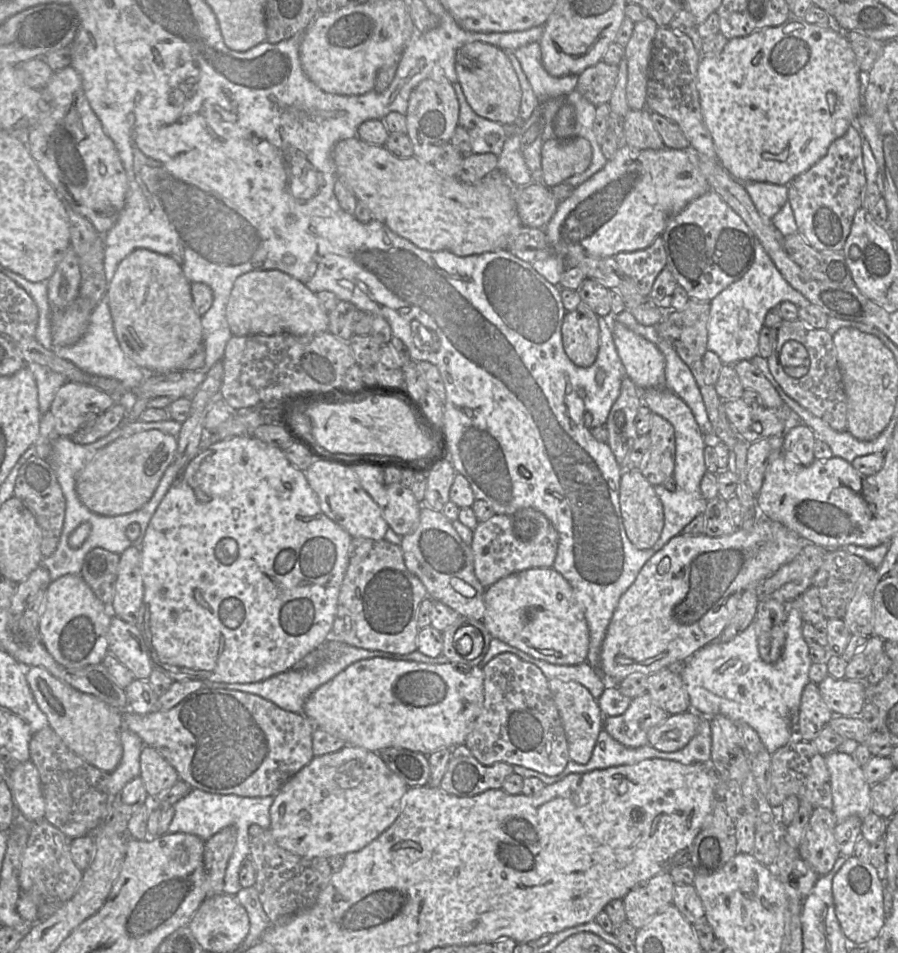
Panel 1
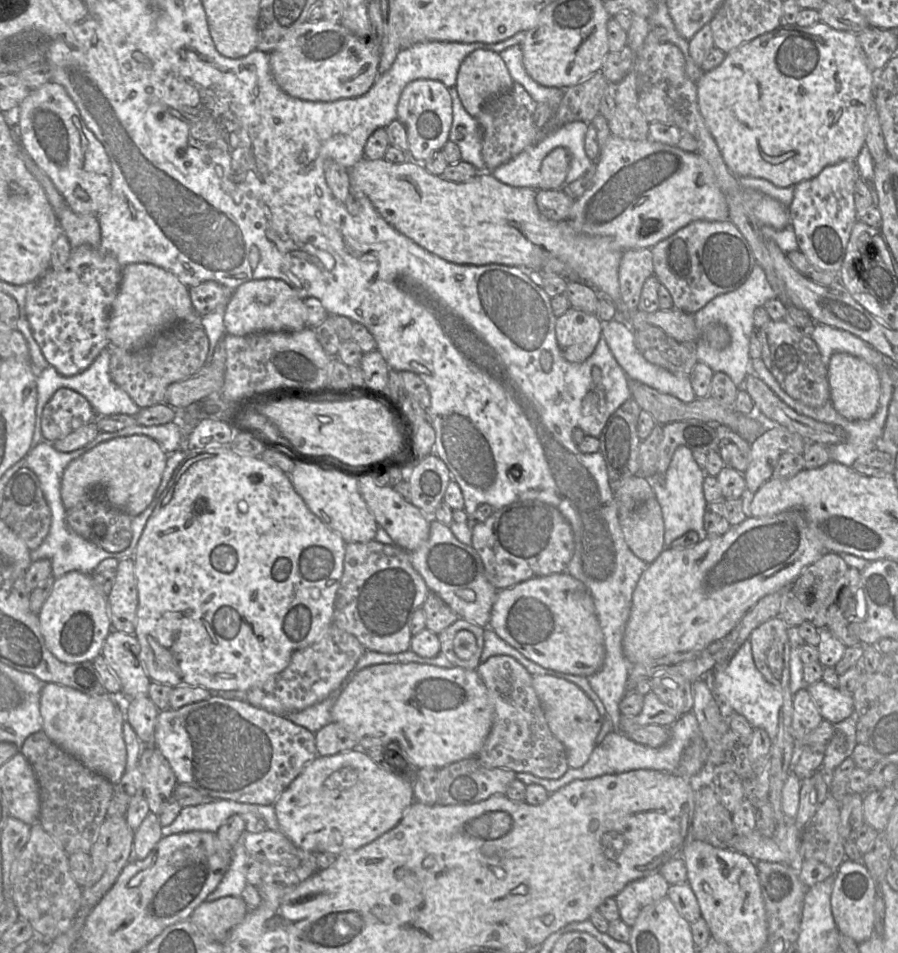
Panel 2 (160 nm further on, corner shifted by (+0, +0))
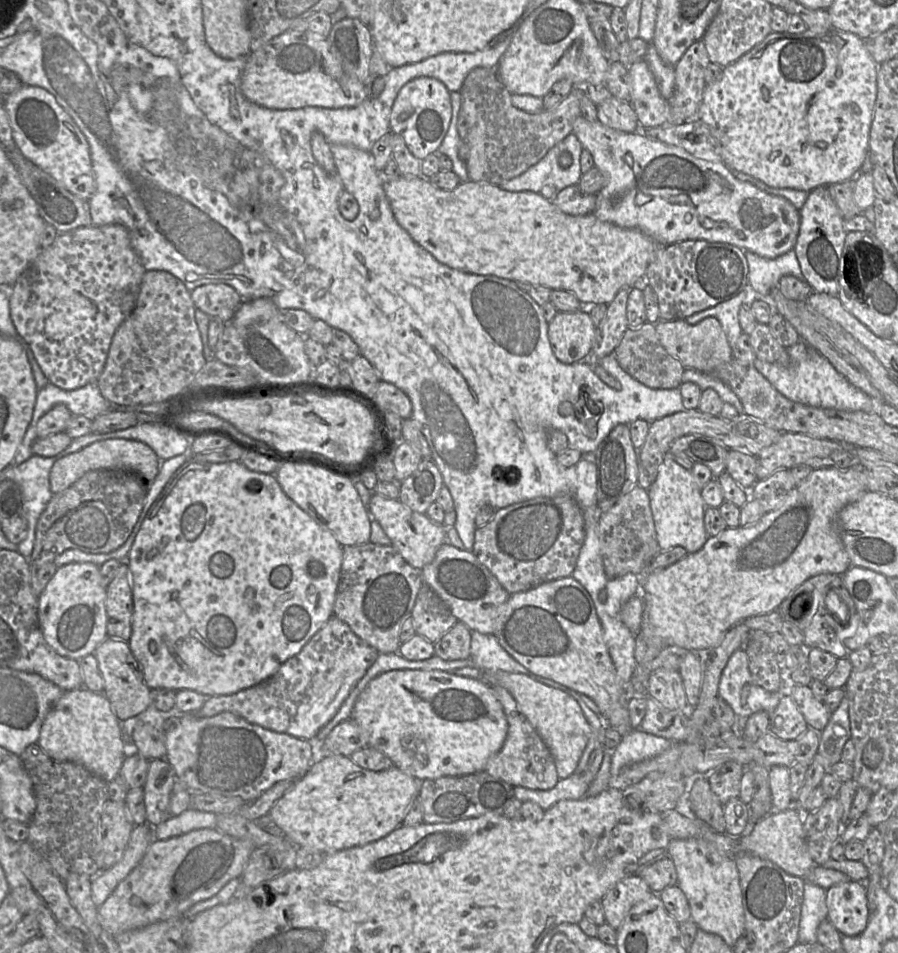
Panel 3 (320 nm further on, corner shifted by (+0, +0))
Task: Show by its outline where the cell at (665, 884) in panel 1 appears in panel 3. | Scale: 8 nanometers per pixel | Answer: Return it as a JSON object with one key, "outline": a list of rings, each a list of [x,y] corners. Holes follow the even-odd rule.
{"outline":[[[638,874],[618,881],[600,900],[606,923],[617,930],[629,910],[651,894],[655,893]]]}

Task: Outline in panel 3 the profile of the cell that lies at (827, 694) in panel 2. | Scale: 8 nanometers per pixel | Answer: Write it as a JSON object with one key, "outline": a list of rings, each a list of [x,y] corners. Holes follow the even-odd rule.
{"outline":[[[809,685],[785,687],[784,695],[792,696],[809,728],[821,732],[826,727],[832,712],[814,697]]]}

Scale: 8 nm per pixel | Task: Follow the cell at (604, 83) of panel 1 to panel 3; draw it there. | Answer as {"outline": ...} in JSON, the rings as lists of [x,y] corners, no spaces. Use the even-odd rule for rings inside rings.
{"outline":[[[496,72],[475,84],[462,85],[459,93],[459,157],[466,163],[470,181],[488,182],[496,186],[524,173],[572,133],[574,120],[581,116],[580,100],[586,95],[581,86],[576,86],[552,109],[529,114],[512,105],[512,95],[499,80]]]}

